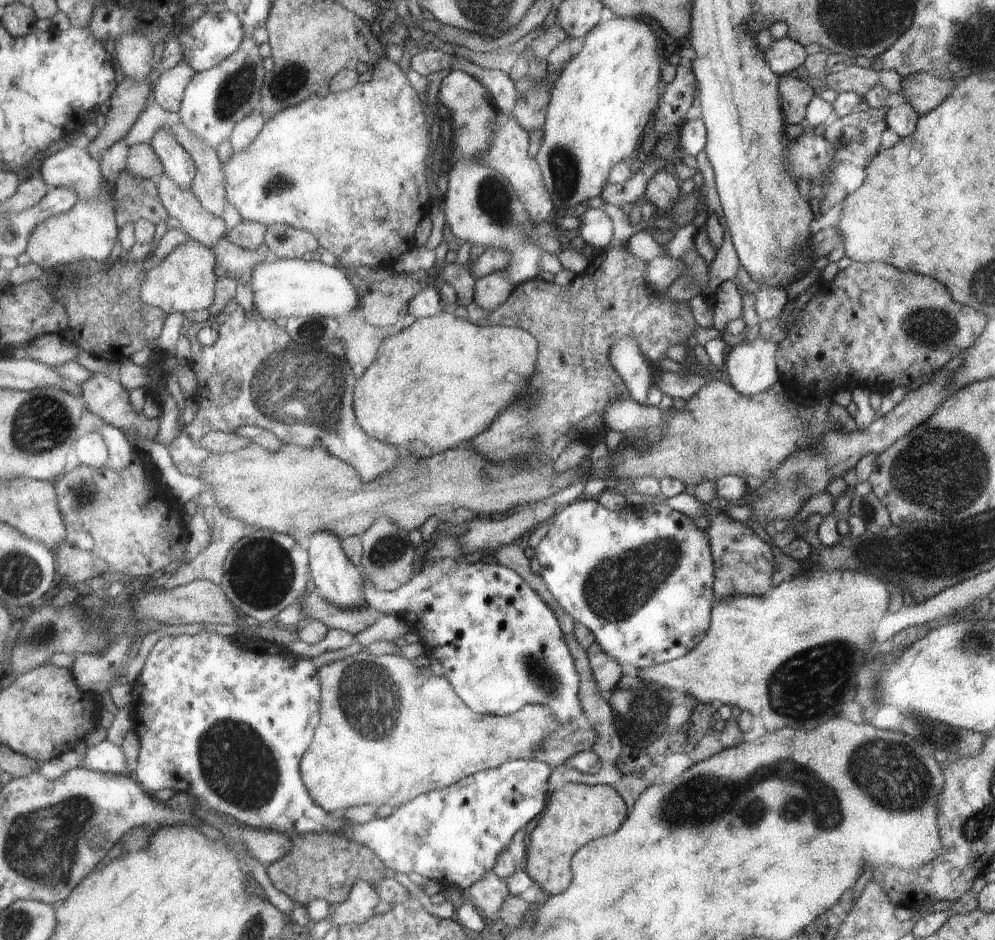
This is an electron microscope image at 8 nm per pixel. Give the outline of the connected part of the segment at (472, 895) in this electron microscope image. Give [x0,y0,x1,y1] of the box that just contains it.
[466,870,508,919]

